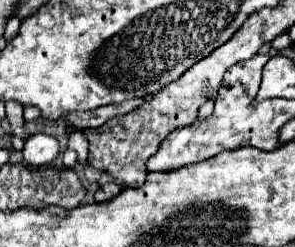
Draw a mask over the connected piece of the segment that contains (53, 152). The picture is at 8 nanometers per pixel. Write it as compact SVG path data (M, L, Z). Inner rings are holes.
M35 134L31 136L23 146L23 158L29 166L47 166L53 164L61 156L61 146L57 138L47 134Z

